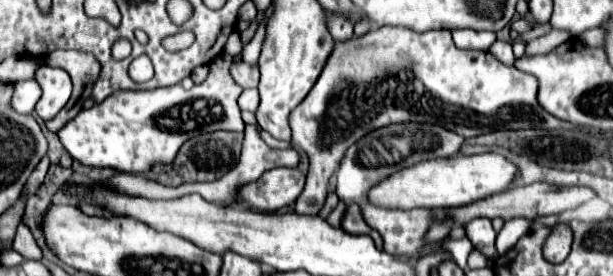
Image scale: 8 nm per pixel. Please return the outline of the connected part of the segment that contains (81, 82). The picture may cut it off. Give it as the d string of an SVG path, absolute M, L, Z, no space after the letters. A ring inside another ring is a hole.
M63 49L49 53L47 65L65 69L73 79L73 95L71 95L69 103L65 105L65 109L59 115L45 121L47 129L57 133L67 121L71 121L81 111L83 101L89 99L91 89L93 89L97 75L101 71L101 65L97 63L95 55L89 55L85 51L63 51Z

